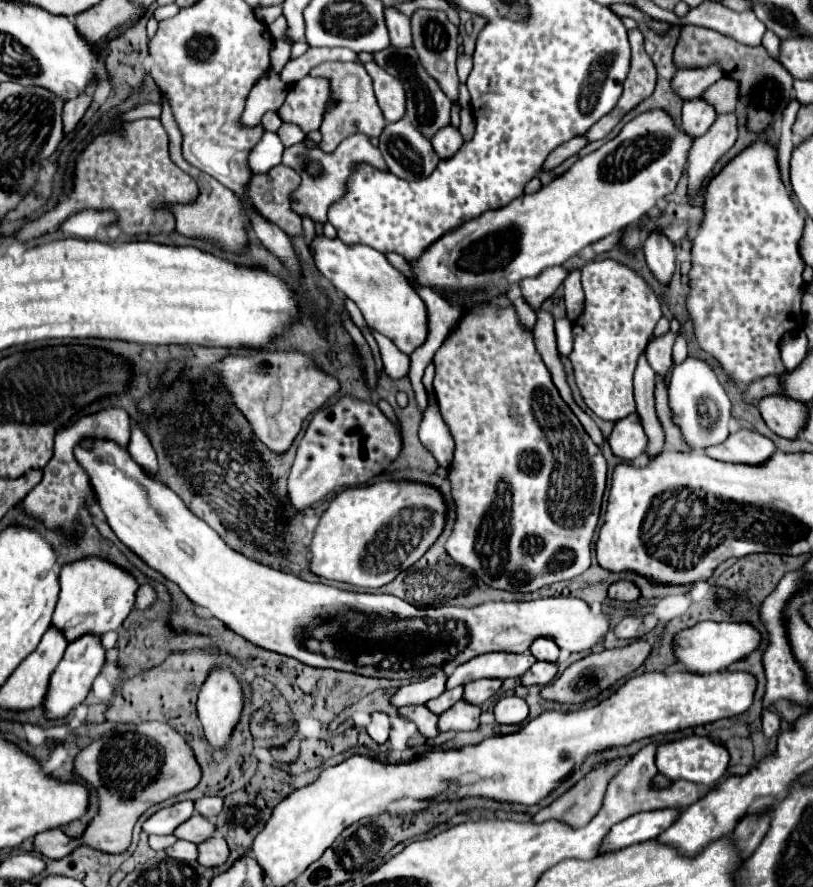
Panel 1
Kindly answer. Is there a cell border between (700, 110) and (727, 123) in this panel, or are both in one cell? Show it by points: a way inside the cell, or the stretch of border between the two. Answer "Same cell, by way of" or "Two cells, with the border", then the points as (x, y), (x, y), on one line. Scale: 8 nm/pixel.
Two cells, with the border (694, 139), (697, 139), (699, 136), (702, 136), (703, 134), (706, 134), (709, 131), (709, 128), (715, 123), (718, 113)

